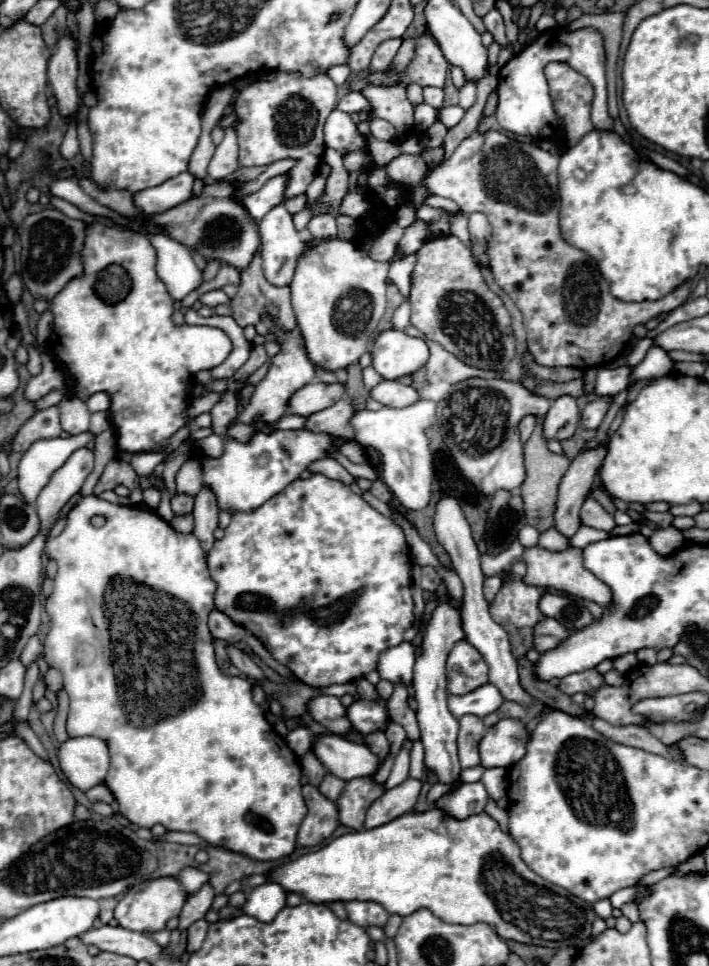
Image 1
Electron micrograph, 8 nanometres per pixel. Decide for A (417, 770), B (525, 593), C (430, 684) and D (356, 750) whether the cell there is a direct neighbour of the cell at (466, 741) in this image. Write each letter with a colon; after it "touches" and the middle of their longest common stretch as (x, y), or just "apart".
A: apart
B: apart
C: touches (456, 745)
D: apart

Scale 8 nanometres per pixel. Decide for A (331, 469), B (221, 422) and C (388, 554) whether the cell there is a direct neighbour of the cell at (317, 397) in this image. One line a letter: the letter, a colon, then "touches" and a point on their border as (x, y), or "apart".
A: apart
B: apart
C: apart

